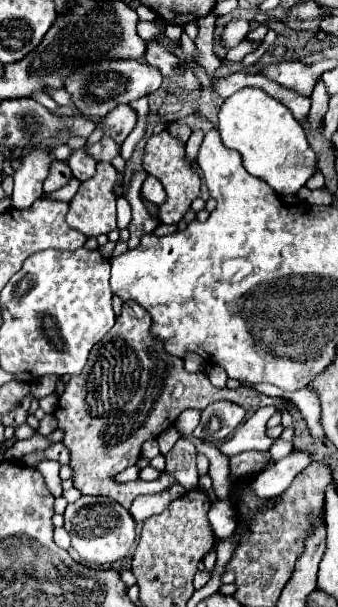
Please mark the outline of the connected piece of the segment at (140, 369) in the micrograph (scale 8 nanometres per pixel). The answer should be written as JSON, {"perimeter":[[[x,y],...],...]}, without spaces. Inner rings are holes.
{"perimeter":[[[125,303],[121,317],[117,317],[113,329],[101,339],[103,343],[97,343],[95,349],[89,355],[89,361],[85,365],[87,371],[79,373],[77,377],[71,377],[65,393],[59,397],[59,405],[55,411],[55,417],[59,419],[59,429],[65,431],[63,445],[71,453],[71,469],[73,469],[73,485],[83,493],[83,495],[105,495],[111,497],[115,503],[123,505],[129,509],[133,499],[137,495],[159,493],[176,483],[176,479],[163,472],[159,479],[154,481],[136,480],[129,483],[117,484],[111,477],[131,465],[137,463],[141,445],[151,439],[161,435],[167,427],[173,425],[173,421],[185,411],[185,409],[205,409],[213,401],[231,401],[243,407],[245,411],[257,411],[259,407],[273,405],[277,411],[289,411],[289,403],[281,399],[267,397],[263,393],[257,393],[255,389],[247,387],[237,387],[237,389],[217,389],[209,383],[207,375],[203,373],[187,373],[183,369],[183,361],[179,357],[169,357],[165,349],[161,349],[161,341],[153,341],[149,337],[149,313],[141,309],[137,303]]]}

